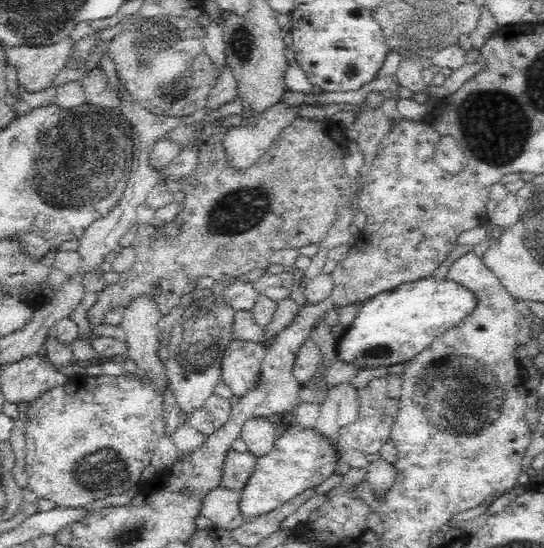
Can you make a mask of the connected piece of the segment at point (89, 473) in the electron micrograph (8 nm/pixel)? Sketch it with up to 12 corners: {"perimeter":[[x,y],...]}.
{"perimeter":[[141,374],[25,413],[28,489],[84,507],[141,486],[165,434]]}

